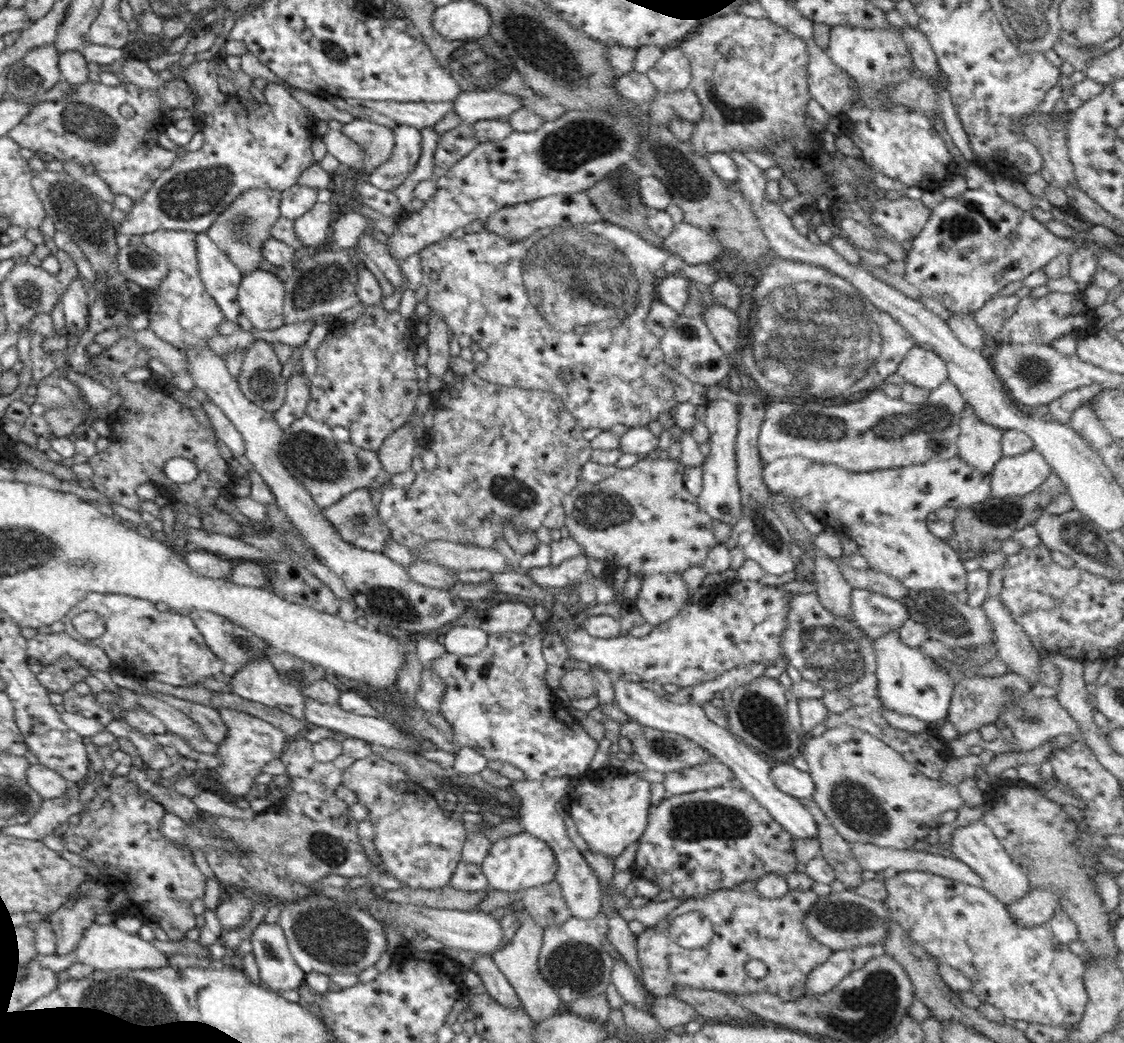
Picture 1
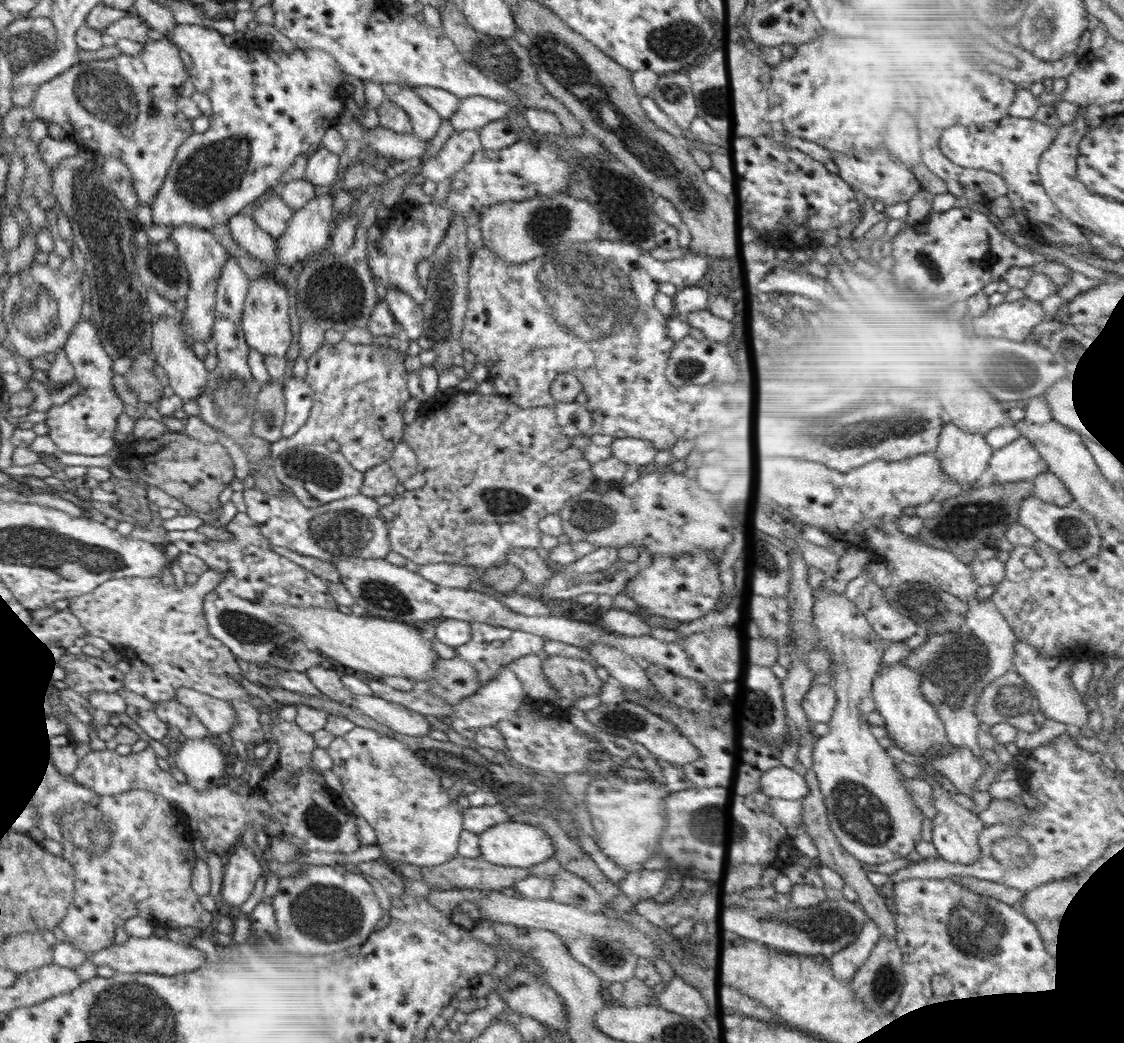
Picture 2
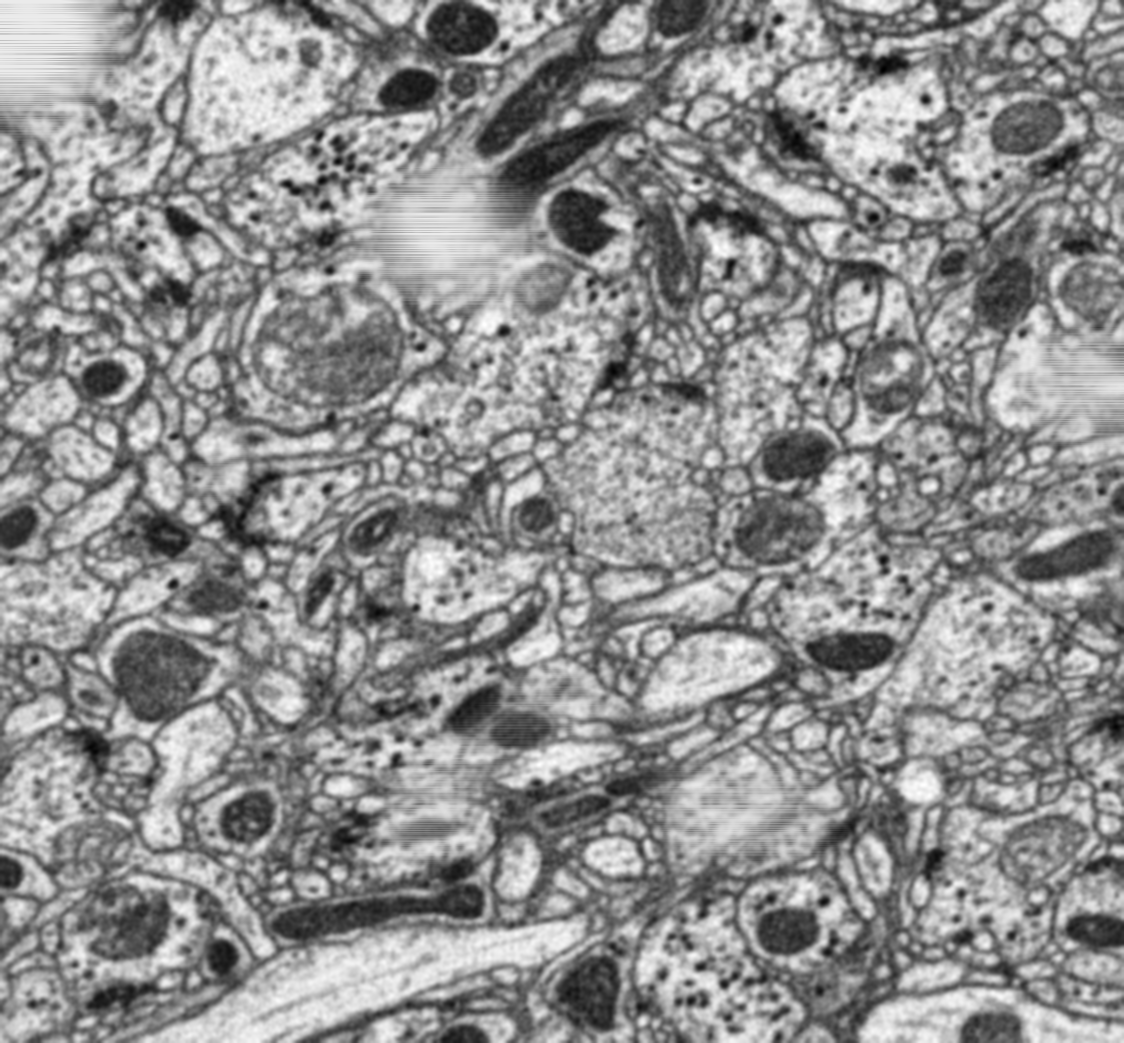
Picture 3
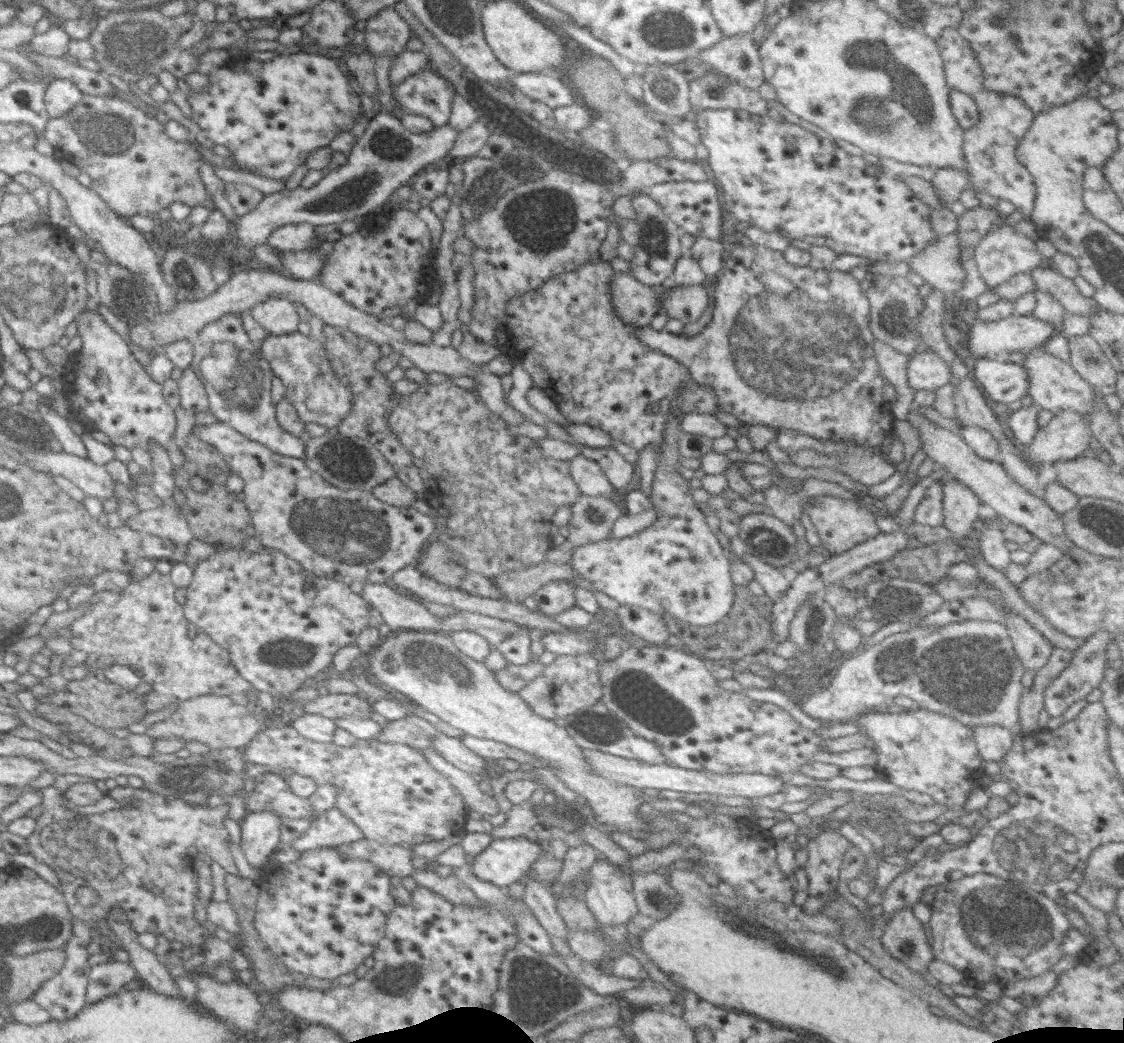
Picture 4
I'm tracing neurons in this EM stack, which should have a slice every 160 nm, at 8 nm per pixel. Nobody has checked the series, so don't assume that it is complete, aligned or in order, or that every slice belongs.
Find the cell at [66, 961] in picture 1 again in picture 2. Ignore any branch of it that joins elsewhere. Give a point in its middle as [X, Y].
[156, 956]

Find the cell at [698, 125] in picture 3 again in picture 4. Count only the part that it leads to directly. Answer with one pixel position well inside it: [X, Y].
[428, 94]

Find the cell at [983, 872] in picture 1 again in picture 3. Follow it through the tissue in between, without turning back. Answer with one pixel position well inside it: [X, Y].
[192, 747]

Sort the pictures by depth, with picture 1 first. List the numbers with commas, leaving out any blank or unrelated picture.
1, 2, 3, 4

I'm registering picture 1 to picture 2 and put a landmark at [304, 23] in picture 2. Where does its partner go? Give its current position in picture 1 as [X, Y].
[290, 51]

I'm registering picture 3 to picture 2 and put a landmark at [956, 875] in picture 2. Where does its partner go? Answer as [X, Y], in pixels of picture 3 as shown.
[153, 870]

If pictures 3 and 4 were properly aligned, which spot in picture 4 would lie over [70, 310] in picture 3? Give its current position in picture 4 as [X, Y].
[1053, 310]

